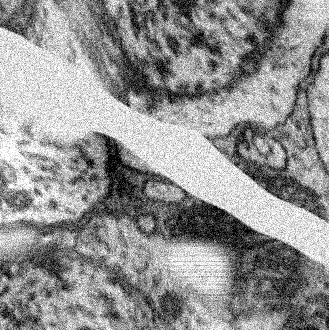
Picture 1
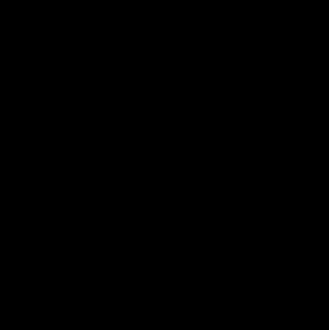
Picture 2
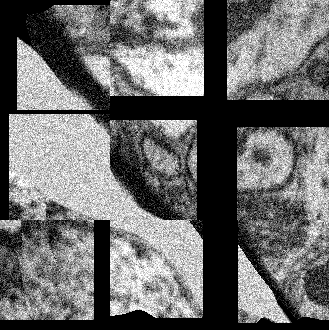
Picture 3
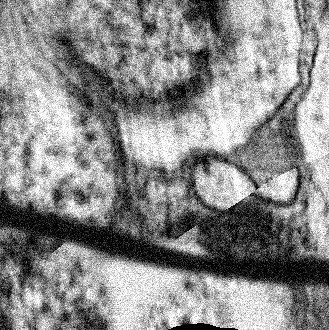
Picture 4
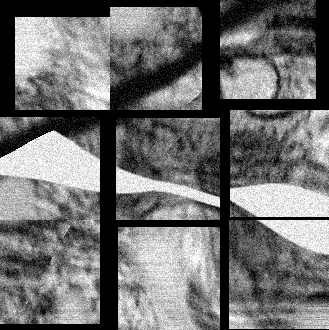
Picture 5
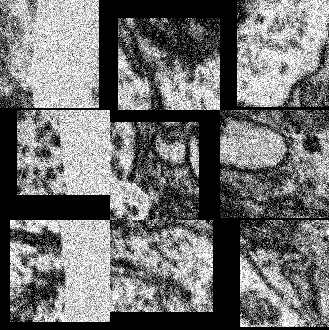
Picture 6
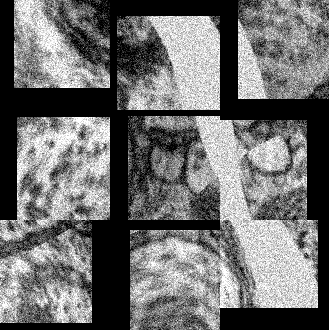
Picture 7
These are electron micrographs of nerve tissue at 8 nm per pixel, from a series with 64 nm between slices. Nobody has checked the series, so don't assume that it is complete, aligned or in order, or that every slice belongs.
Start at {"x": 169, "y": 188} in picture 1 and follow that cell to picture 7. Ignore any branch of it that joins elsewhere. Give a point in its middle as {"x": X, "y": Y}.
{"x": 171, "y": 163}

